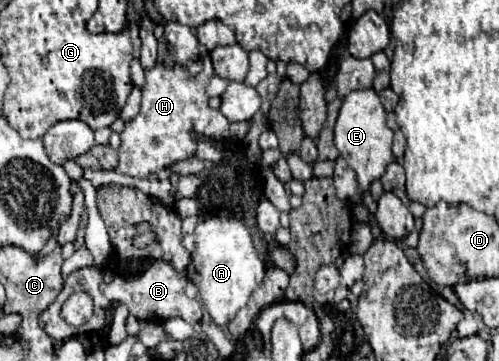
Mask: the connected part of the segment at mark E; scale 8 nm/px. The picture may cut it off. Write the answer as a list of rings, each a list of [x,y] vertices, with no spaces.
[[[372,88],[354,90],[344,96],[336,126],[334,126],[334,146],[348,166],[356,172],[360,190],[366,192],[370,182],[380,178],[386,166],[394,160],[392,156],[392,130],[386,126],[386,112],[382,108],[380,96]]]

